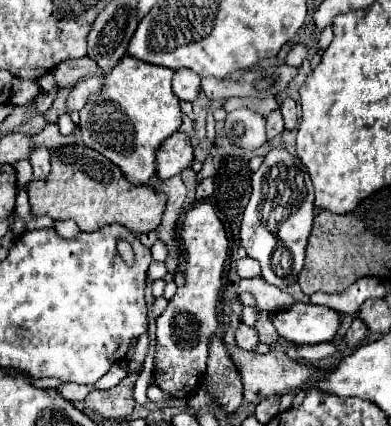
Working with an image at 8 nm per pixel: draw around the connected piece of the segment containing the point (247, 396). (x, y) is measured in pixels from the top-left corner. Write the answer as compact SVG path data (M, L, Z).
M230 350L232 360L242 374L242 384L244 384L244 400L248 404L260 404L262 400L276 396L276 394L286 394L290 390L300 390L304 386L314 386L326 372L314 366L304 366L300 362L290 360L284 352L280 350L270 350L266 356L254 354L254 352L244 352L244 350Z

